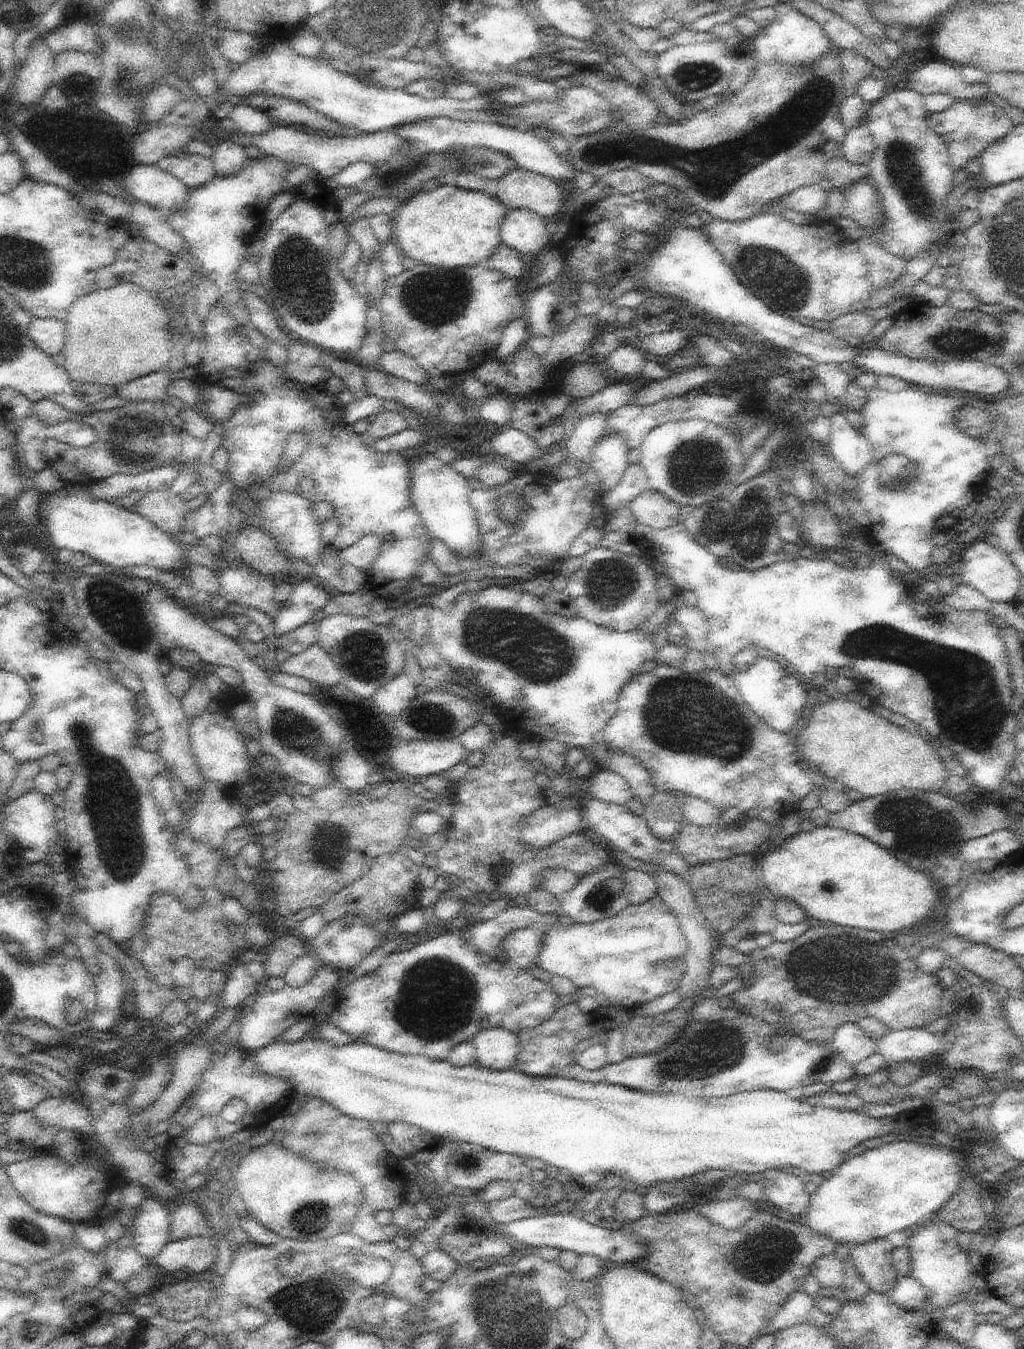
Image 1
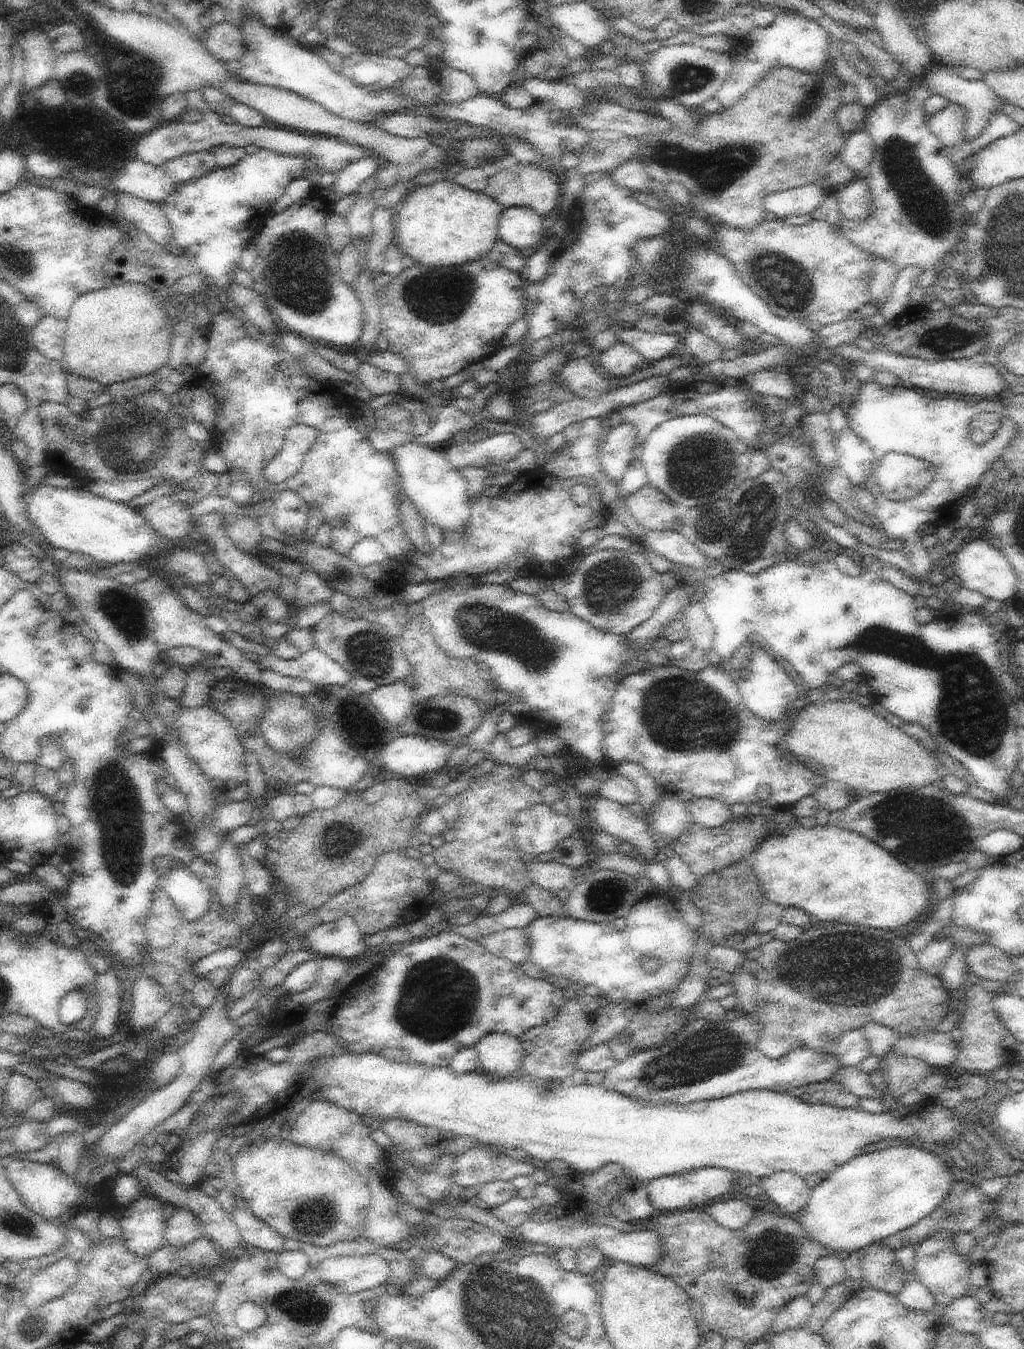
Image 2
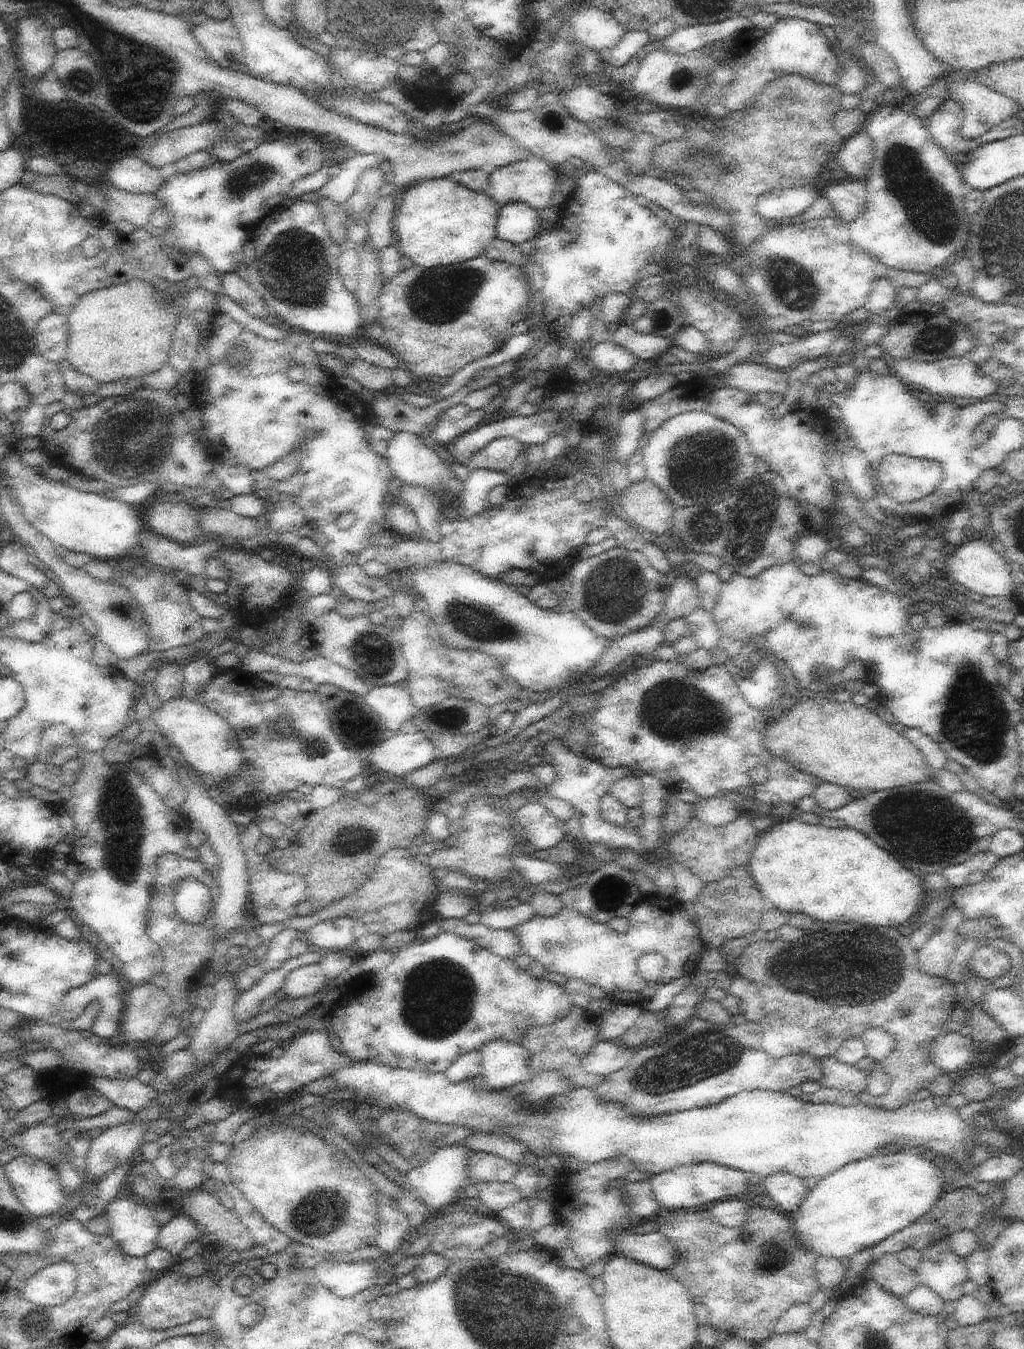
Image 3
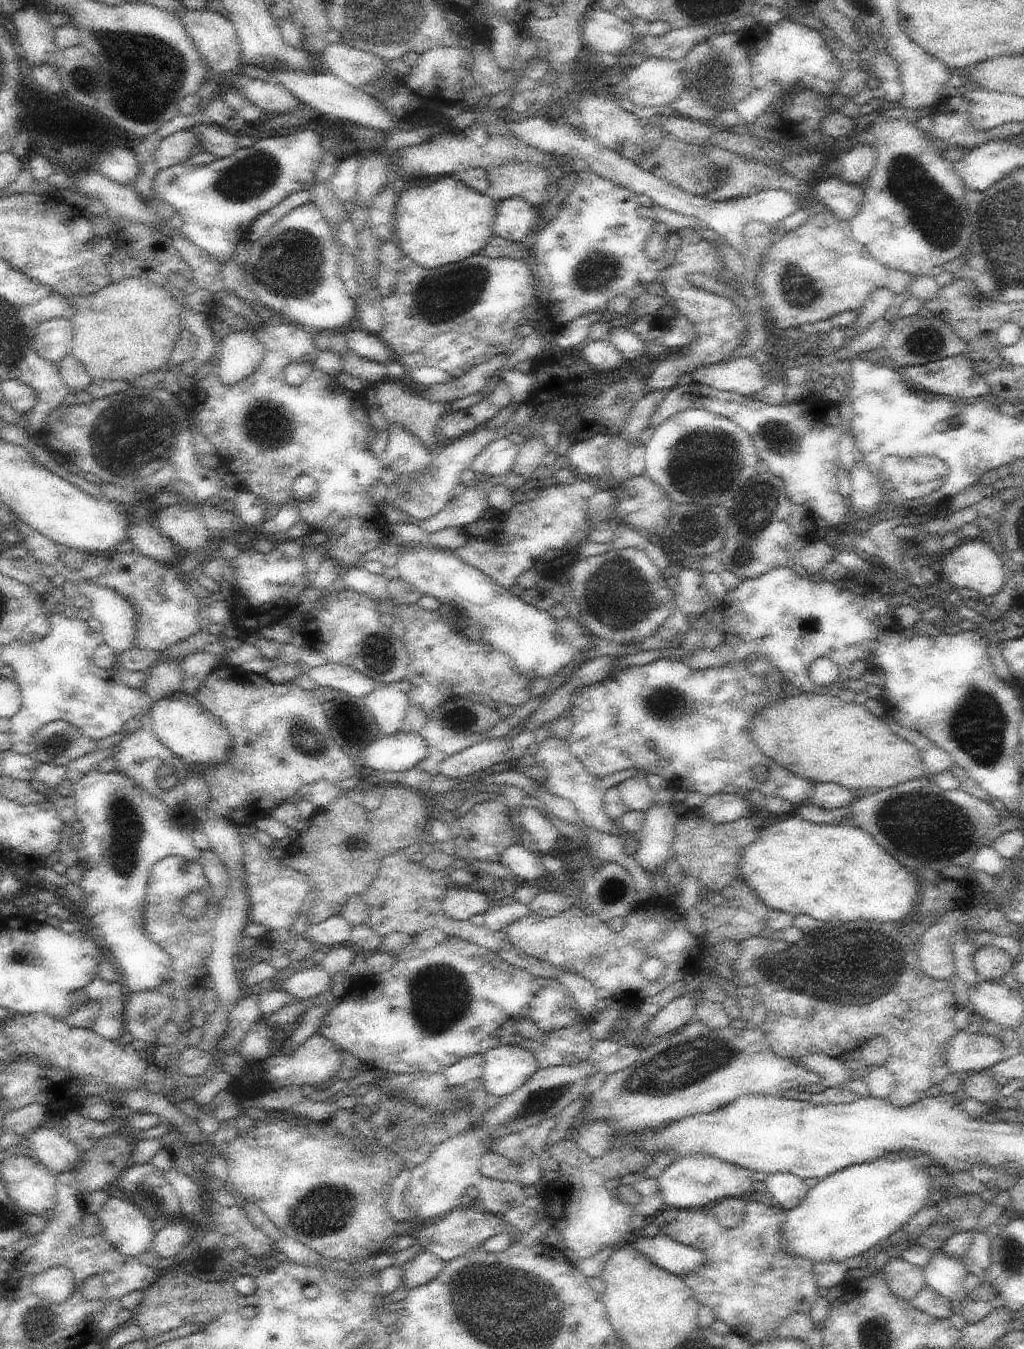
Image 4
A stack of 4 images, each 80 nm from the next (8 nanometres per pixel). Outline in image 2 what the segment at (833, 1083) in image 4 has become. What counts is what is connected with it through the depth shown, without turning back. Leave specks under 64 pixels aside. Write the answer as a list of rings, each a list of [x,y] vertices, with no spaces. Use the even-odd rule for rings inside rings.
[[[841,1066],[841,1070],[836,1075],[832,1075],[829,1080],[842,1086],[844,1091],[853,1092],[858,1098],[880,1098],[886,1091],[879,1091],[871,1083],[871,1075],[857,1067]]]

